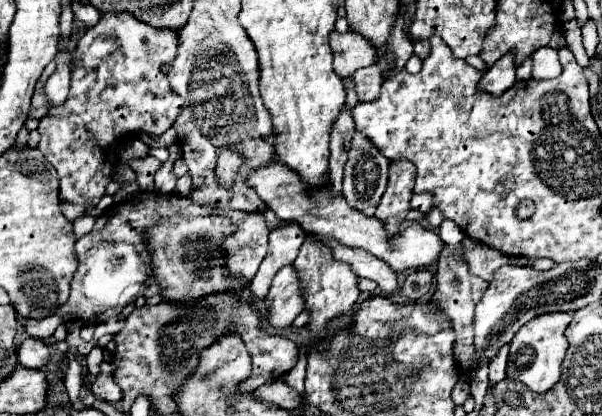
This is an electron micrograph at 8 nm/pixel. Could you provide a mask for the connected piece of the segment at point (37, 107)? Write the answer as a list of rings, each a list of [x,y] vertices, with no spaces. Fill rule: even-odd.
[[[50,63],[50,65],[44,69],[44,73],[42,73],[38,85],[36,85],[36,91],[34,91],[34,97],[32,97],[32,105],[30,105],[30,117],[32,117],[32,119],[42,119],[42,117],[46,115],[46,109],[50,109],[50,103],[46,101],[44,85],[46,85],[50,73],[54,73],[54,71],[56,71],[56,63]]]

